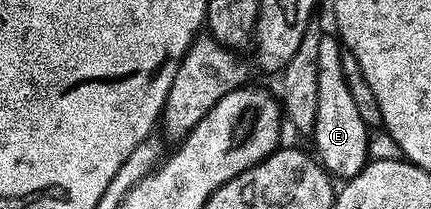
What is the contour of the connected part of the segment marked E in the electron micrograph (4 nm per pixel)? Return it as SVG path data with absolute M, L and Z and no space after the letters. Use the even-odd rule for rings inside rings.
M323 33L318 61L320 100L316 104L312 150L327 174L335 179L349 180L355 178L366 167L370 158L371 131L364 124L364 120L360 120L360 112L356 108L356 103L352 101L352 92L348 92L348 84L344 80L344 68L340 68L342 51L339 39L333 33Z

